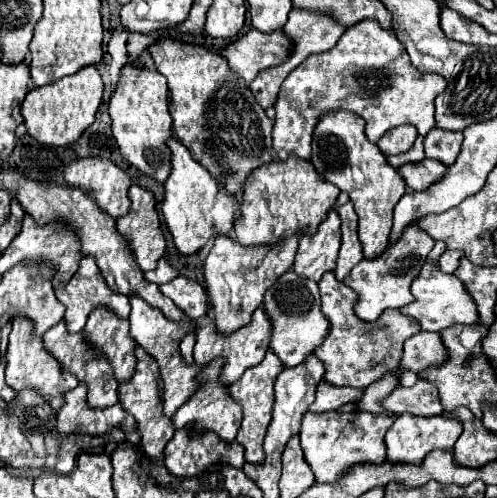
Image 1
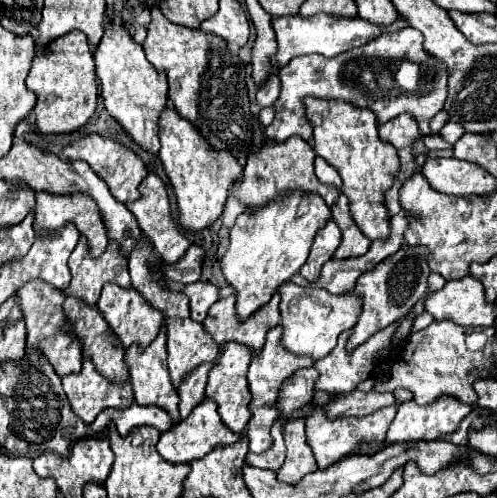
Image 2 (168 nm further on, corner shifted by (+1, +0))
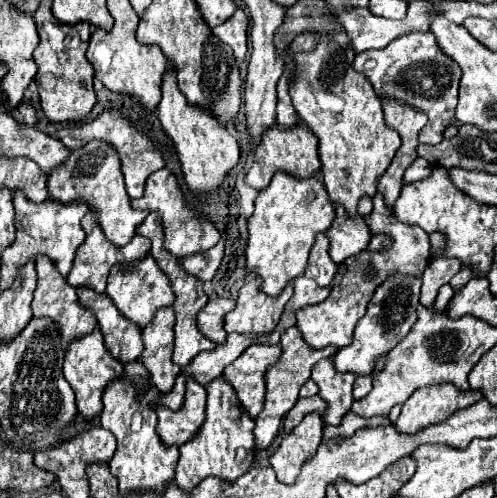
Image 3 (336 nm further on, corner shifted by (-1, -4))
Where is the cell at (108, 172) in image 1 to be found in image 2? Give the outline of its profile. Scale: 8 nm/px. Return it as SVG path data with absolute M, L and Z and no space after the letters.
M88 134L88 136L72 142L70 146L66 146L64 148L64 158L68 158L68 160L86 160L92 166L92 170L108 184L108 188L114 194L114 198L120 200L120 202L132 202L132 200L136 200L140 196L138 184L148 174L148 168L142 162L140 156L136 156L124 144L114 142L110 138L102 138L100 134Z

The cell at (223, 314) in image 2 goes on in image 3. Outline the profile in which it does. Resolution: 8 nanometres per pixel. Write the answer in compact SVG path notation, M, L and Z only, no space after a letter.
M260 280L246 282L236 300L236 308L224 316L224 330L228 334L268 334L276 328L286 302L292 296L292 284L288 284L280 296L270 298L260 292Z

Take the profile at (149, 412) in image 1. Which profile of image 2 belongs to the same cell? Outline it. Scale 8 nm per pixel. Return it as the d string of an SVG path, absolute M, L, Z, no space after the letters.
M162 326L162 332L158 332L156 340L150 342L146 348L138 348L138 344L134 344L134 348L128 348L126 364L128 364L128 374L132 380L132 390L134 390L136 402L160 406L160 408L168 410L168 414L174 418L174 422L178 422L180 420L180 416L178 416L180 396L178 396L174 384L170 382L170 374L166 368L166 328Z

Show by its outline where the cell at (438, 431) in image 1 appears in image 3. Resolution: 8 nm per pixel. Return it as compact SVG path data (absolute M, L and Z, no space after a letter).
M440 384L436 388L416 390L402 406L402 414L396 420L396 430L404 434L416 434L428 426L440 424L454 412L476 404L480 396L472 390L460 392L452 384Z

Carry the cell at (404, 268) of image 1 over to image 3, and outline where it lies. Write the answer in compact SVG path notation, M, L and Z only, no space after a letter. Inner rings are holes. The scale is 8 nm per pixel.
M400 272L390 274L386 278L386 282L382 282L376 288L364 318L358 320L352 344L348 344L342 350L338 350L338 354L334 358L336 370L340 370L340 372L356 372L358 376L370 374L372 368L374 368L376 356L390 352L408 334L408 330L416 322L416 308L418 308L418 300L420 300L420 286L422 286L422 276L404 276ZM392 314L400 314L402 320L400 322L390 322Z

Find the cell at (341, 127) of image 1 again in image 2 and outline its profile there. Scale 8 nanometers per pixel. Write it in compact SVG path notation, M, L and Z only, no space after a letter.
M312 96L304 100L304 108L306 118L314 128L314 152L338 170L342 178L340 192L350 202L350 214L354 222L362 232L366 232L370 240L386 238L390 232L390 218L384 206L384 192L392 186L400 162L396 148L380 140L374 112L368 108L358 108L344 100L322 100Z

